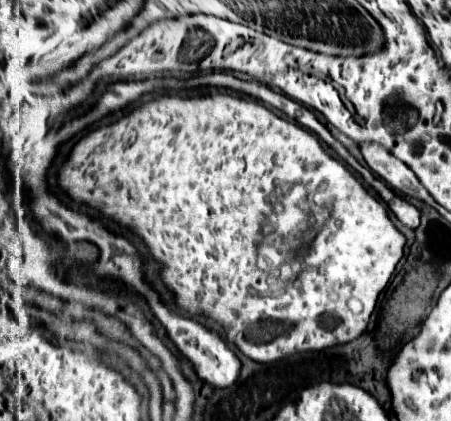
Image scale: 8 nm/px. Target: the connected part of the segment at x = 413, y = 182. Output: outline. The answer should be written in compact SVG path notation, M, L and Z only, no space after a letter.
M360 144L362 156L372 172L376 172L390 188L398 190L404 196L418 198L426 202L428 190L420 184L416 174L398 158L394 158L386 148L380 144Z

